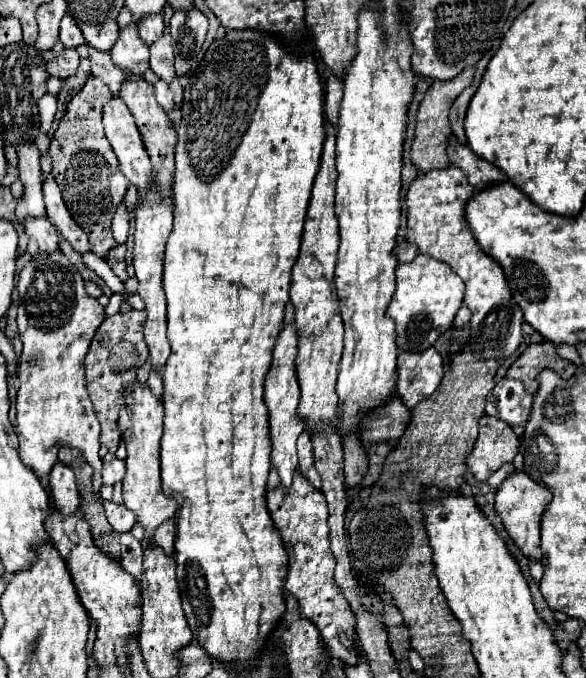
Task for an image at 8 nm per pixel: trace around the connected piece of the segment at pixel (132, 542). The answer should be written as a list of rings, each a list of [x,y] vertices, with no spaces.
[[[129,532],[119,536],[121,540],[121,564],[127,574],[131,574],[137,582],[143,578],[143,544],[135,540]]]

